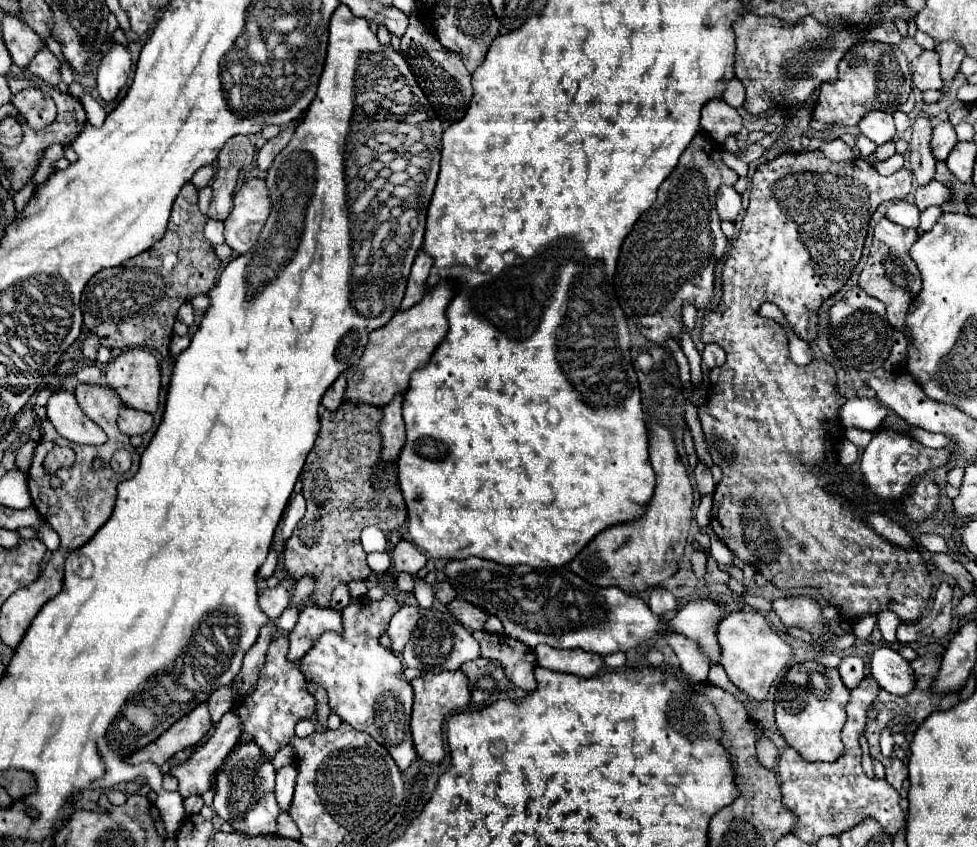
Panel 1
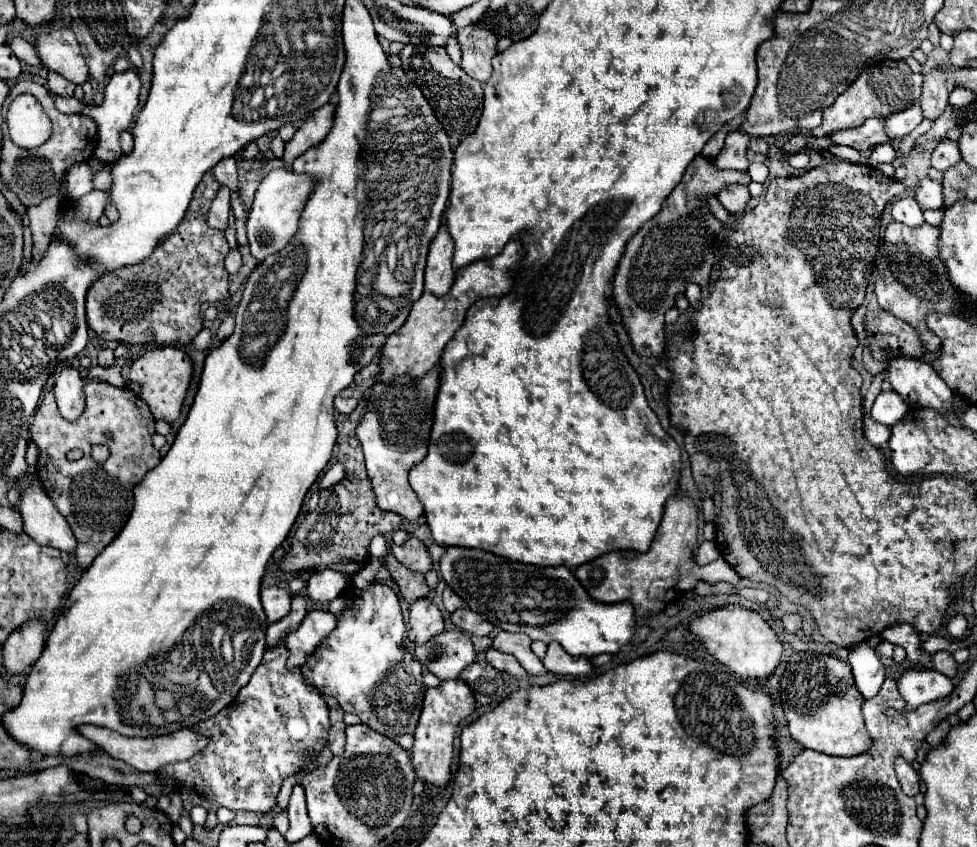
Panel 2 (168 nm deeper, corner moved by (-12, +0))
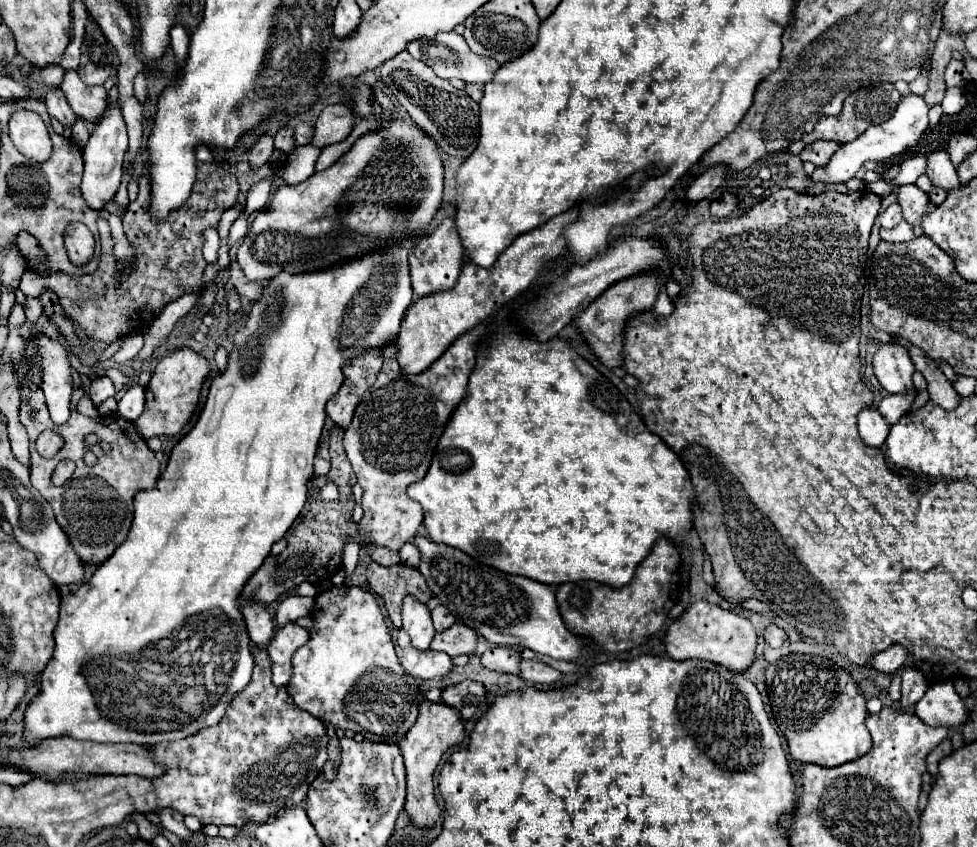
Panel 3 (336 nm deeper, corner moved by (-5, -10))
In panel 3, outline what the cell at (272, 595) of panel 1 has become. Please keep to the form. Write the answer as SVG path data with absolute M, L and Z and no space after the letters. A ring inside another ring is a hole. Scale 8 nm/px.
M254 602L246 608L242 608L242 614L246 618L246 626L248 626L248 634L252 638L254 644L268 644L274 636L274 618L272 614L266 610L266 606L262 602Z

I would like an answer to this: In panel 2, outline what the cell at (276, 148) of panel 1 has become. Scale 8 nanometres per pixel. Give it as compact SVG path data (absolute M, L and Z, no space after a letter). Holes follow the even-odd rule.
M329 102L301 124L293 140L287 142L285 154L281 160L285 164L291 164L297 156L307 152L309 148L321 144L321 140L325 140L325 134L329 134L329 128L333 128L333 120L335 120L335 104Z

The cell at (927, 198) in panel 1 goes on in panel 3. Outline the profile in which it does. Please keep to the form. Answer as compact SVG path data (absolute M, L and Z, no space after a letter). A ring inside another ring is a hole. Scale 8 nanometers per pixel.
M908 184L908 186L900 186L898 190L898 202L904 210L904 220L908 220L910 224L918 222L930 206L930 198L926 192L922 192L916 184Z

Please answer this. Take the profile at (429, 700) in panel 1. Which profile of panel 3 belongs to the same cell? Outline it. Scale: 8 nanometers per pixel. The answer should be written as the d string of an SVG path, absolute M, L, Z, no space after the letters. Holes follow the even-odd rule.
M424 700L420 704L420 714L418 714L416 724L408 730L404 740L398 744L402 750L402 756L404 756L406 780L408 780L408 796L406 796L404 808L406 808L412 824L416 824L416 826L436 824L436 820L440 816L440 808L438 808L436 794L434 794L434 770L436 770L442 754L450 746L456 746L458 742L462 742L462 738L464 738L464 724L462 724L458 710L454 710L448 704L430 702L430 700Z

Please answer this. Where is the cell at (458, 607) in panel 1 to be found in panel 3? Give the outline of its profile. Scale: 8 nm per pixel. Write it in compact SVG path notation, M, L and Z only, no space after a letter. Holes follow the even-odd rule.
M452 624L444 632L438 632L432 640L430 650L440 650L450 656L458 654L474 654L478 646L478 632L466 624Z

